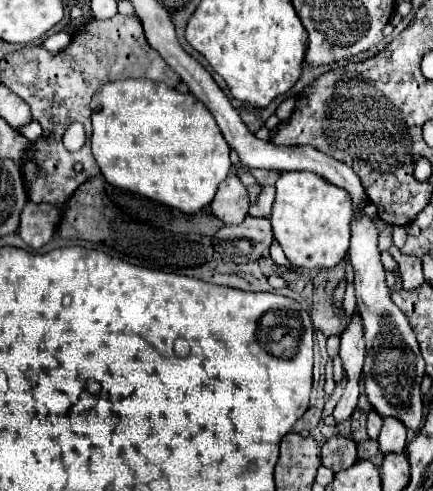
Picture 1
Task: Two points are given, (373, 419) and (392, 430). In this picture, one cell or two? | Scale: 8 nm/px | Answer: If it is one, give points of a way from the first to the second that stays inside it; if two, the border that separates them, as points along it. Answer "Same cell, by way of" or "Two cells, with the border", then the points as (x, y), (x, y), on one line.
Two cells, with the border (378, 442), (380, 431), (383, 425), (383, 418)

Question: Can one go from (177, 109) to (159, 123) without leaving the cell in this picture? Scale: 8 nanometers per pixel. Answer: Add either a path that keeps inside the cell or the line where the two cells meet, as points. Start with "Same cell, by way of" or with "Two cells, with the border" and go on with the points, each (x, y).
Same cell, by way of (170, 116)

